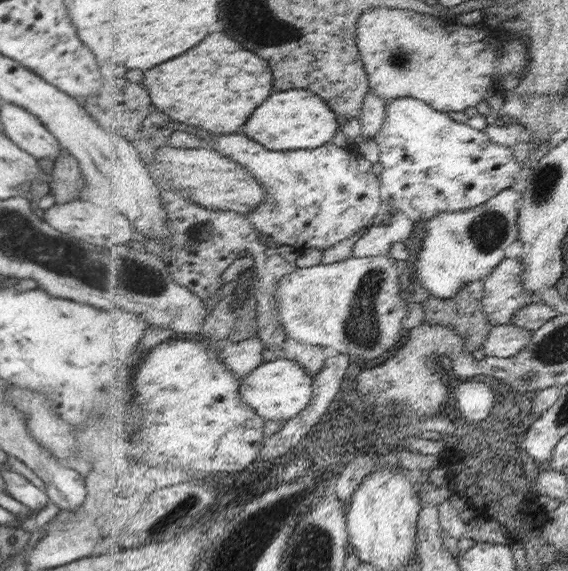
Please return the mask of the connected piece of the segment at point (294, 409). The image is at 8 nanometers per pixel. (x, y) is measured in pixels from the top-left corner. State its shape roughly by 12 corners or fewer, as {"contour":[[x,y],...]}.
{"contour":[[278,357],[242,382],[246,403],[268,421],[310,408],[315,378]]}

